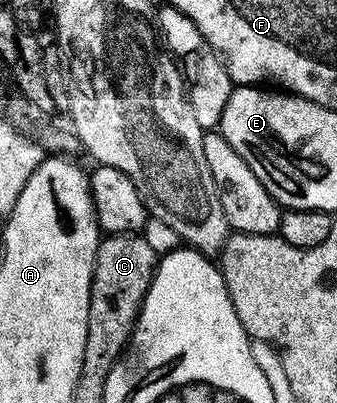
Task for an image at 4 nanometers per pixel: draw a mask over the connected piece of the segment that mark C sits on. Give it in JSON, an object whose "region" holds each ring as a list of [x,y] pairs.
{"region":[[[112,233],[103,236],[94,256],[94,278],[90,284],[90,314],[86,336],[86,357],[82,360],[82,377],[88,379],[94,369],[109,366],[125,350],[134,322],[142,310],[148,287],[154,278],[156,253],[138,233]]]}

